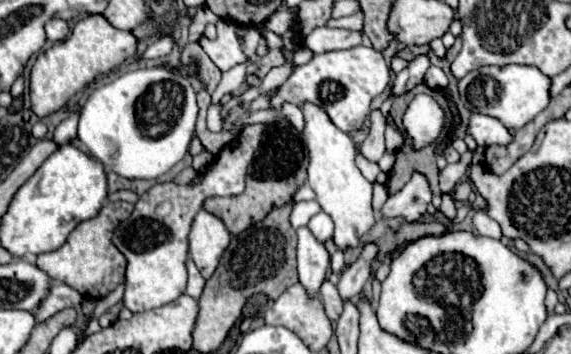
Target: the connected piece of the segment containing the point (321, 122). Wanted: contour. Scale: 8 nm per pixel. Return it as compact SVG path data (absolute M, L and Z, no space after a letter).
M299 104L303 112L303 140L309 150L309 168L307 182L317 196L319 206L333 218L335 222L335 244L345 250L359 244L359 238L375 224L373 208L371 208L371 182L359 172L355 166L355 146L349 134L341 132L327 116L323 108L317 104Z

